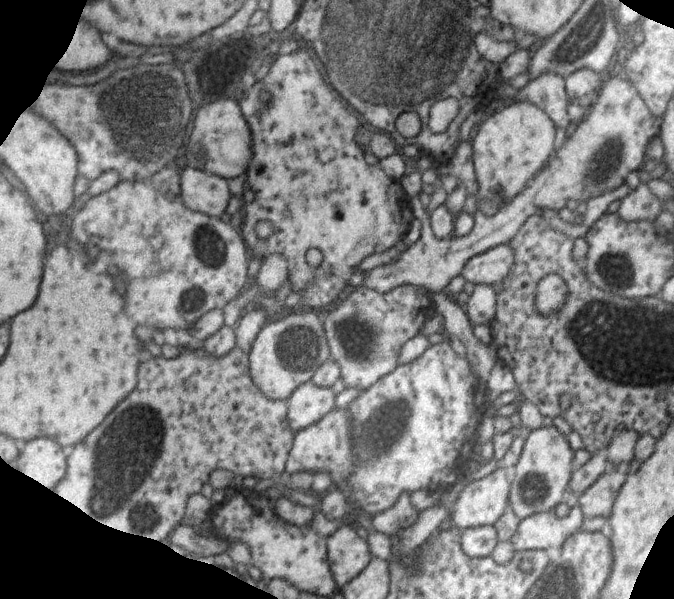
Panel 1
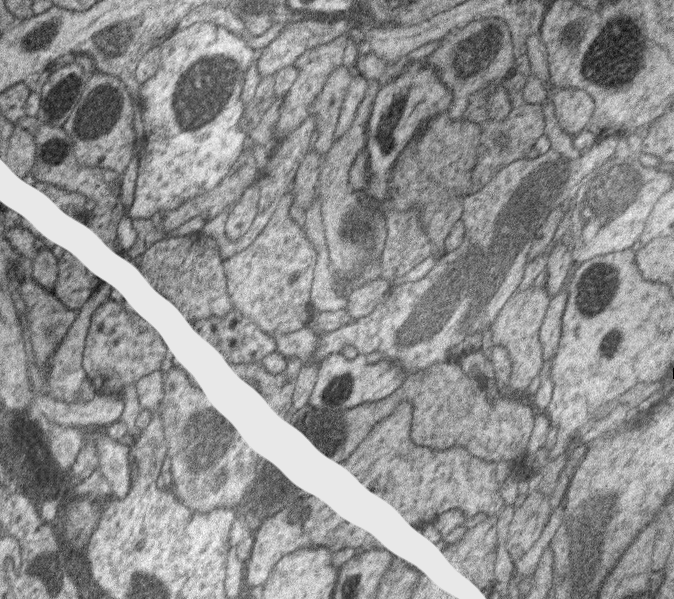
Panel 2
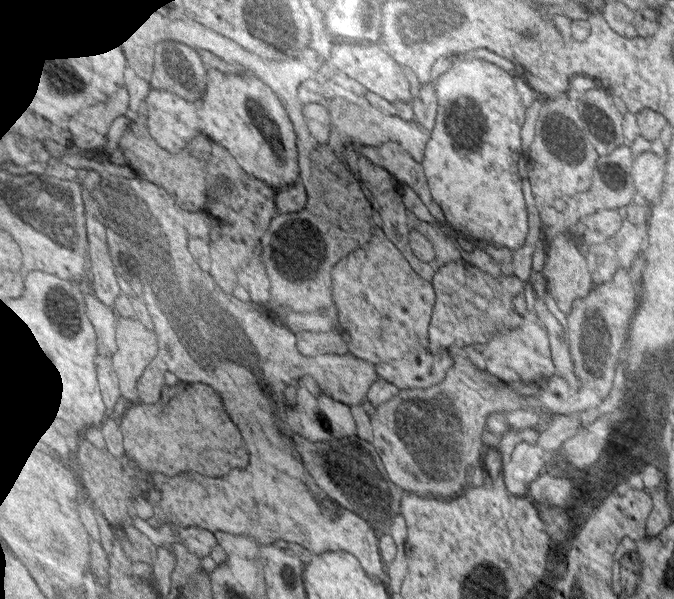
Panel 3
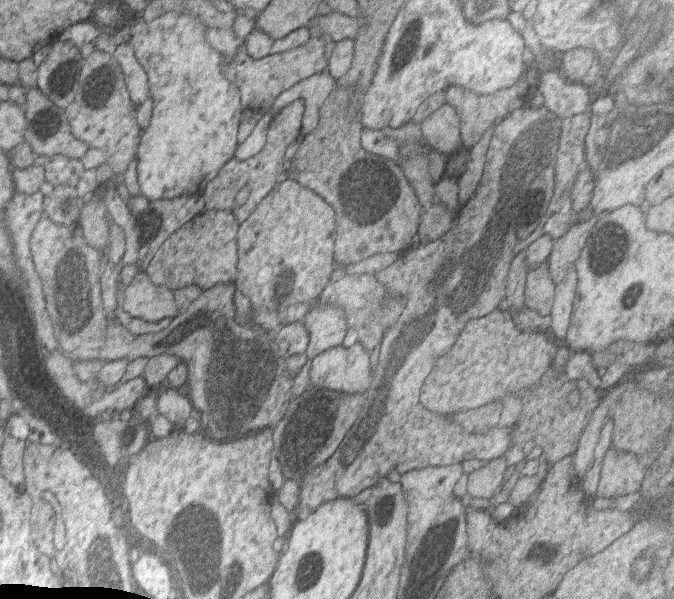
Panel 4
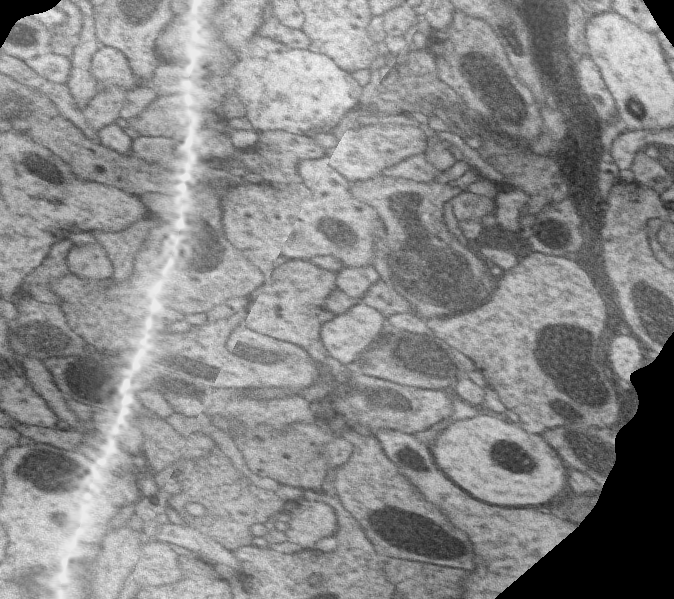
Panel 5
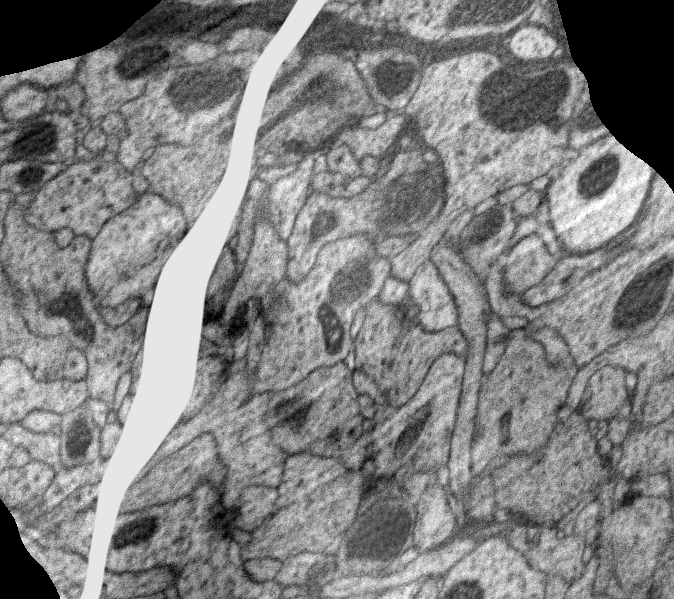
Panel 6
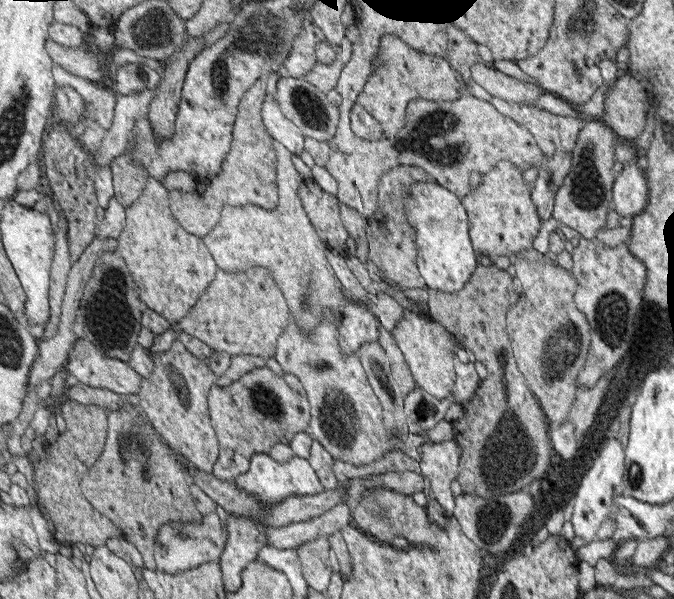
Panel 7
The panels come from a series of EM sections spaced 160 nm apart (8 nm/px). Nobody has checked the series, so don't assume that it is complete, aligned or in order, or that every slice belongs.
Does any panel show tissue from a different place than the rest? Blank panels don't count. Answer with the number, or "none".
1

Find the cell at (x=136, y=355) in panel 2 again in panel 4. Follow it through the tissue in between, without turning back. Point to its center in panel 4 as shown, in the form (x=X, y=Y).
(x=143, y=302)

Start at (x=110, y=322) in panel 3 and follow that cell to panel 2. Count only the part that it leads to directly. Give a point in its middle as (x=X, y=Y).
(x=549, y=332)

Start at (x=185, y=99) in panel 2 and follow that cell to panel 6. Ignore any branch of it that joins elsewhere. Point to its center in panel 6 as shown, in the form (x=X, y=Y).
(x=132, y=244)

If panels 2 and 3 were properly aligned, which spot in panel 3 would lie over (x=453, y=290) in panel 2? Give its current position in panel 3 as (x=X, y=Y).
(x=194, y=302)

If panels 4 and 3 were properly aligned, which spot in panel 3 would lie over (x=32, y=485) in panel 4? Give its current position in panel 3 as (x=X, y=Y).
(x=652, y=539)

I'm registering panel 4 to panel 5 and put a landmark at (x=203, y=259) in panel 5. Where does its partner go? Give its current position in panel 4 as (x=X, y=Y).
(x=357, y=216)

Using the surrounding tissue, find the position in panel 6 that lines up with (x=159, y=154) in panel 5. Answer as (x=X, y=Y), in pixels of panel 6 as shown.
(x=180, y=427)

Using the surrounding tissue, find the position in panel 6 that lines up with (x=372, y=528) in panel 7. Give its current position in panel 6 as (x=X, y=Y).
(x=438, y=179)

